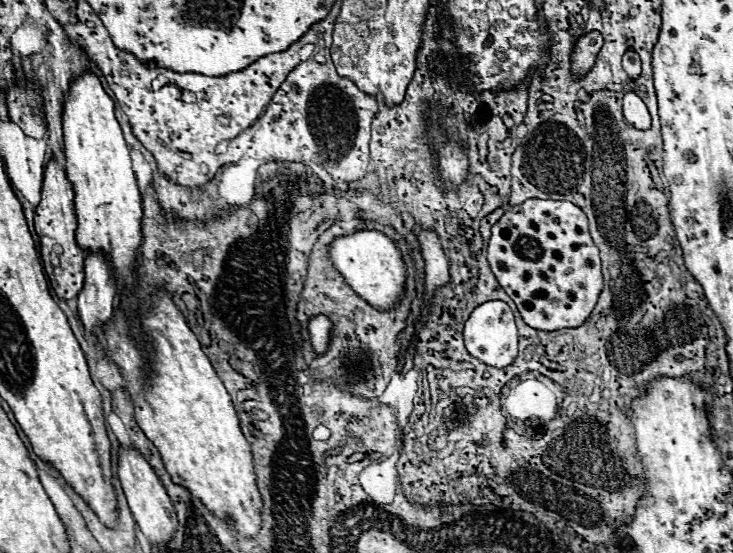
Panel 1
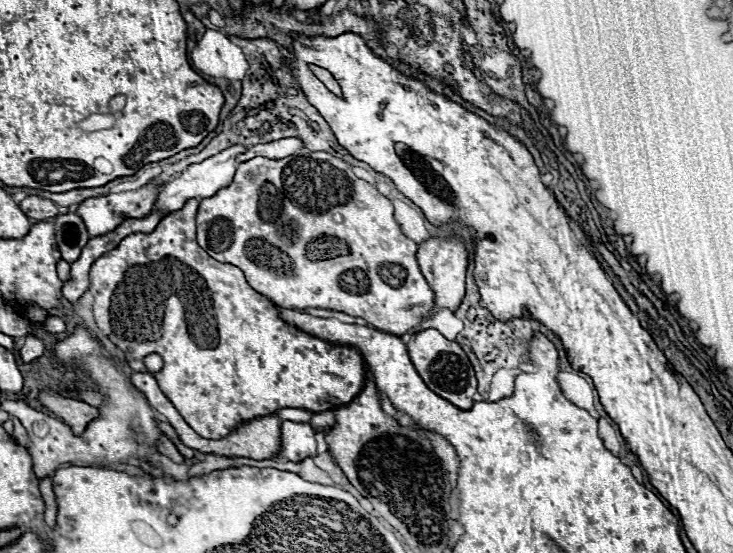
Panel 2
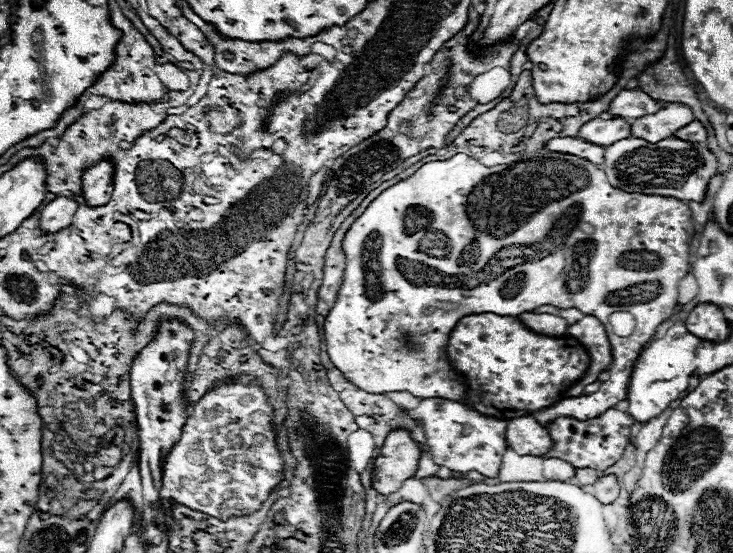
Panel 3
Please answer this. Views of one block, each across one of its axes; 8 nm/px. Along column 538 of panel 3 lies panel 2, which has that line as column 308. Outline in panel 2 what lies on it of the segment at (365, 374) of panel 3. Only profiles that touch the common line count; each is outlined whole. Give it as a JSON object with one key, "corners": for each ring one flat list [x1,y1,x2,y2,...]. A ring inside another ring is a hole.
{"corners":[[302,150,302,154,292,154,292,156,286,156,286,158,280,158,280,160,268,160,268,158,256,156,252,160,246,160,242,164,238,164,232,184,222,188,222,190,218,190,214,196,204,198,200,202,198,216,196,216,196,226,198,226,198,244,212,258,216,258,222,264,238,266,246,274,248,284,256,292,260,292,262,296,266,296,268,300,272,300,280,308,298,308,298,310,302,310,302,308,326,308,326,310,346,312,350,316,364,318,376,330,382,330,382,332,388,332,388,334,394,334,394,336,402,336,402,334,410,332,412,328,424,324,426,320,430,320,434,316,434,308,436,308,434,290,424,280,424,276,422,276,422,272,420,272,420,268,416,264,416,258,414,258,414,250,418,248,418,244,414,240,410,240,400,230,400,224,394,220,390,198,382,196,376,190,376,186,368,184,366,180,360,180,352,172,352,166,348,162,344,162,340,158,334,158,328,152],[280,408,274,412,276,416,280,416,282,420,292,420,292,422,310,422,312,418,312,412,310,410,302,410,302,408]]}

